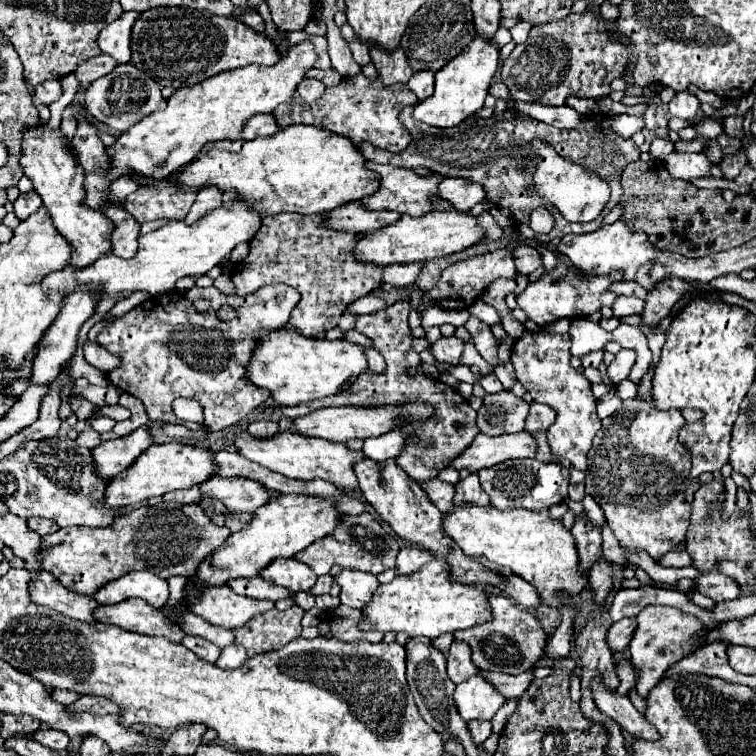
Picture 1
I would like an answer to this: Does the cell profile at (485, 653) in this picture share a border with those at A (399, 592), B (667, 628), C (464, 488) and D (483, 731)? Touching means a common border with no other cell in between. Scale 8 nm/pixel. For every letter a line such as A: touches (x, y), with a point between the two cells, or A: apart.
A: touches (481, 623)
B: apart
C: apart
D: apart

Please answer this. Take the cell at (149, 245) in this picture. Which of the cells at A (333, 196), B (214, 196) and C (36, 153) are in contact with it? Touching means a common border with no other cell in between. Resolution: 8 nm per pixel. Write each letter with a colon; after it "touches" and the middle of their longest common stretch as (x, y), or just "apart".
A: touches (251, 206)
B: touches (202, 216)
C: touches (89, 265)

